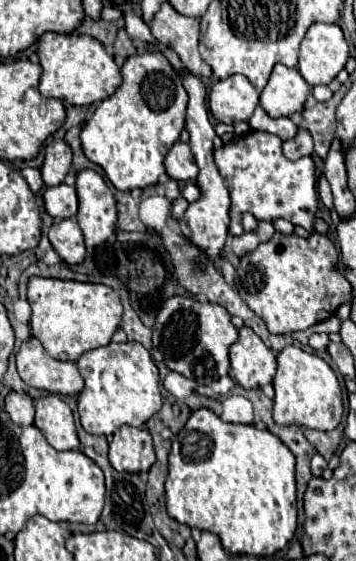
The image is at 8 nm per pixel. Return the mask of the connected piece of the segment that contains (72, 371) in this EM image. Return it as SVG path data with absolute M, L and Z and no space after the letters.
M30 337L20 345L16 363L22 381L30 387L60 395L78 395L84 387L76 363L50 357L36 337Z

